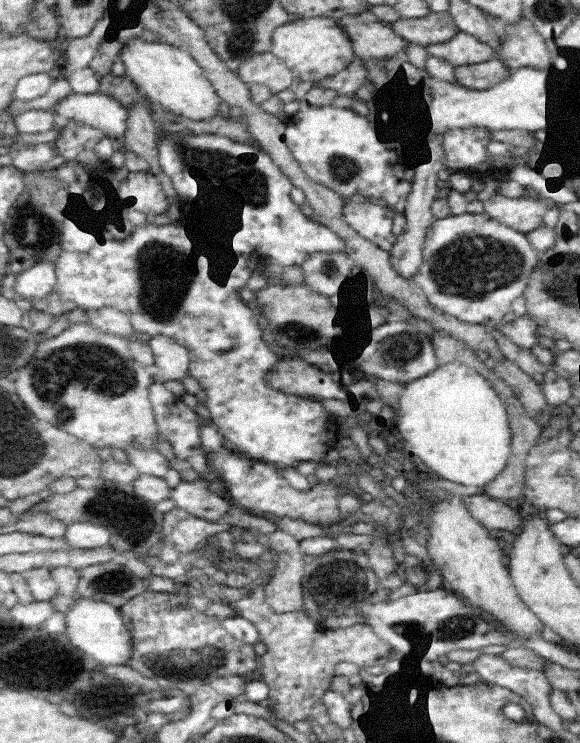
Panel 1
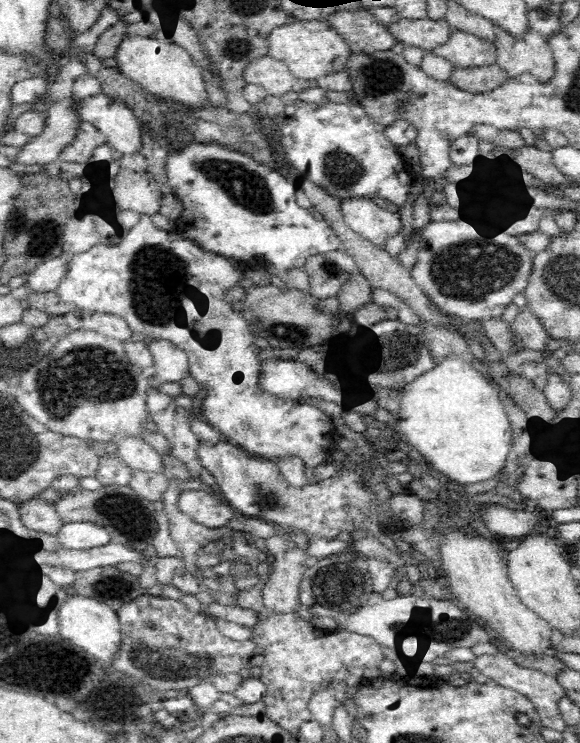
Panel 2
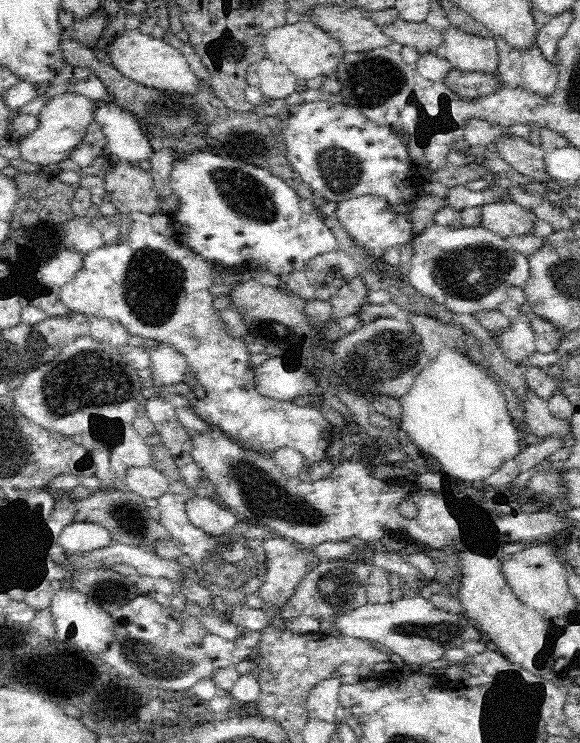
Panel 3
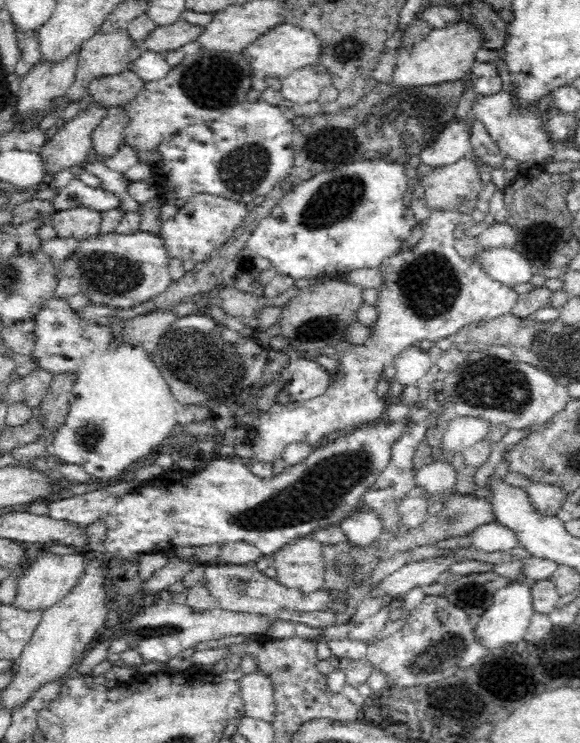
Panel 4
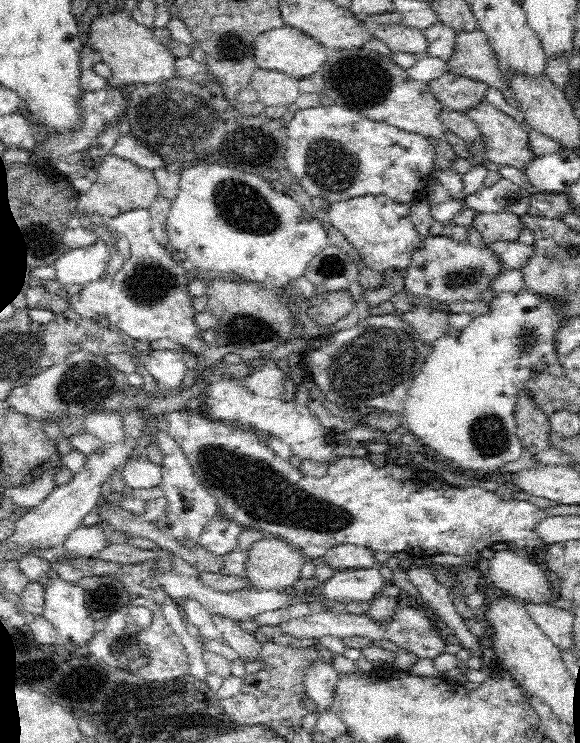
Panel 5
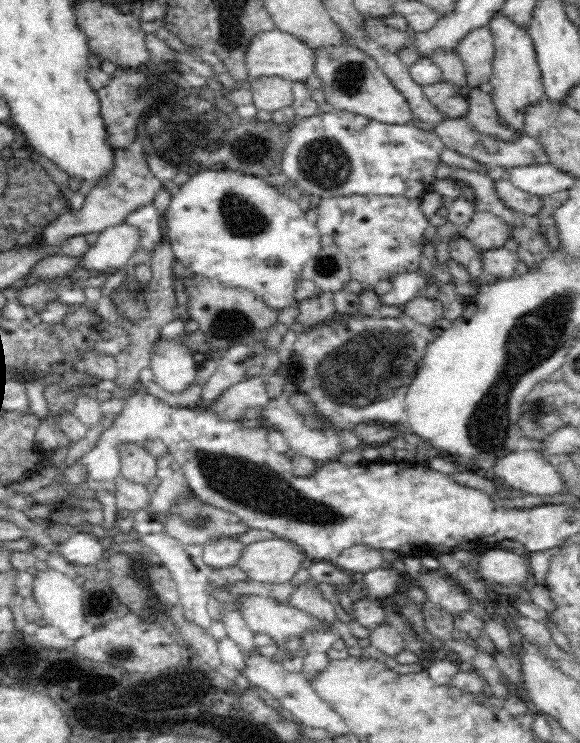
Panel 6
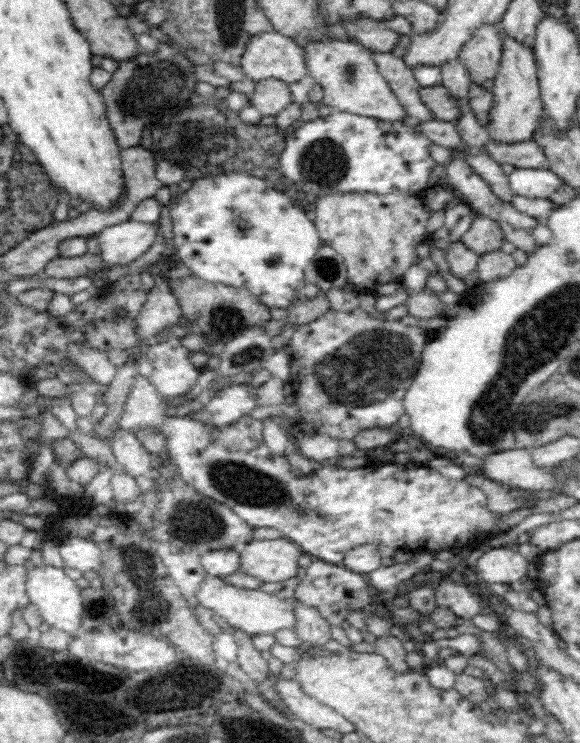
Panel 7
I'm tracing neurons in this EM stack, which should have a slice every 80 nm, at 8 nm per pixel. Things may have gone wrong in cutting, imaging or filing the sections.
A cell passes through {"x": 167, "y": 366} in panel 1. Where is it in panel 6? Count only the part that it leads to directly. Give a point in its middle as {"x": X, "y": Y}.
{"x": 173, "y": 366}

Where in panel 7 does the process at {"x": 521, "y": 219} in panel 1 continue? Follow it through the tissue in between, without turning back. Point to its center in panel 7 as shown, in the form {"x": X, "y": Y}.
{"x": 485, "y": 236}

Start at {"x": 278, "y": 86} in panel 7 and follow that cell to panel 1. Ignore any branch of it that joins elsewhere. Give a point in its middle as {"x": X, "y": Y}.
{"x": 266, "y": 69}

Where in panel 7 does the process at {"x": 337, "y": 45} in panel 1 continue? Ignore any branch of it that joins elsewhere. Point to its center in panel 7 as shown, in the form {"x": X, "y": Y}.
{"x": 271, "y": 55}

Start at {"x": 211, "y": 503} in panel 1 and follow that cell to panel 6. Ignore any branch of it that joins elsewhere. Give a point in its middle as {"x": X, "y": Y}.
{"x": 224, "y": 552}

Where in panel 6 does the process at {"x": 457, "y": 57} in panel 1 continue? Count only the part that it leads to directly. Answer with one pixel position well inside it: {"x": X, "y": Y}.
{"x": 477, "y": 50}

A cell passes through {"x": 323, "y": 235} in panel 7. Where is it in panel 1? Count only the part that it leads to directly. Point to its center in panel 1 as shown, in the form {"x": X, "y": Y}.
{"x": 375, "y": 223}

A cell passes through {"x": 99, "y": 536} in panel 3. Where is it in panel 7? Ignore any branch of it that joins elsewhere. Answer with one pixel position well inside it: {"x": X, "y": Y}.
{"x": 83, "y": 554}

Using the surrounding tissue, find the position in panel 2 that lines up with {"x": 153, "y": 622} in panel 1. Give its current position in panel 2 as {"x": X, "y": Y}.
{"x": 153, "y": 622}

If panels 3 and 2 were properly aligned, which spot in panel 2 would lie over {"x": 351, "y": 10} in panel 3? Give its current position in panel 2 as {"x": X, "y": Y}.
{"x": 351, "y": 10}

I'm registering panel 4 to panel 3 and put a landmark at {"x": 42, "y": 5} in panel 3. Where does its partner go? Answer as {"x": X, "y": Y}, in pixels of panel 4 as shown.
{"x": 537, "y": 5}

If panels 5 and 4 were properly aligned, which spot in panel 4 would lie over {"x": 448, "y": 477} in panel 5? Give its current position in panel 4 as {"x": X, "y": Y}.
{"x": 131, "y": 477}

